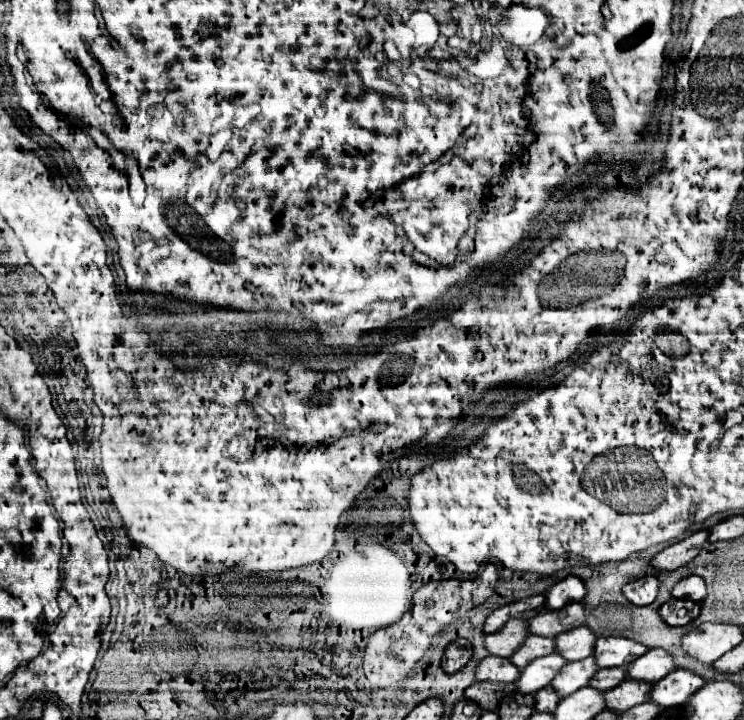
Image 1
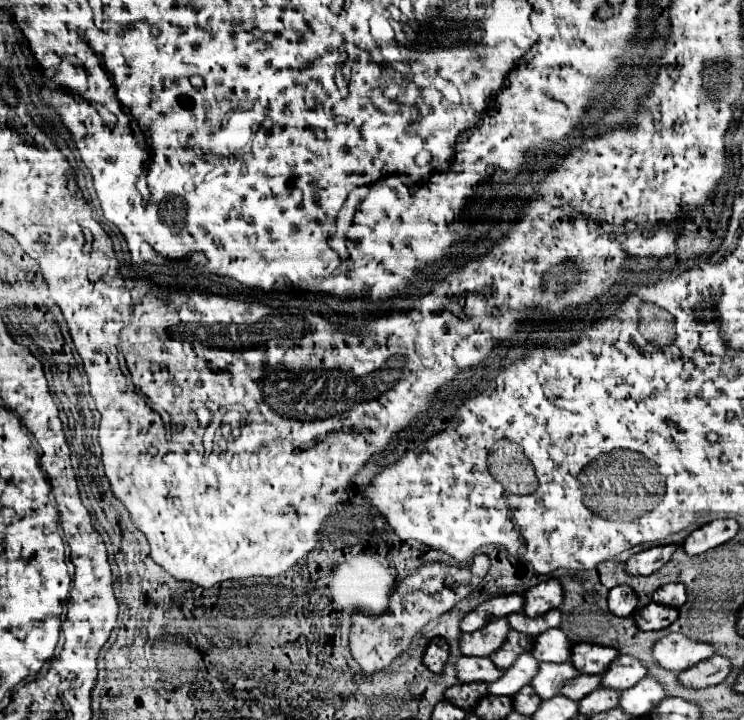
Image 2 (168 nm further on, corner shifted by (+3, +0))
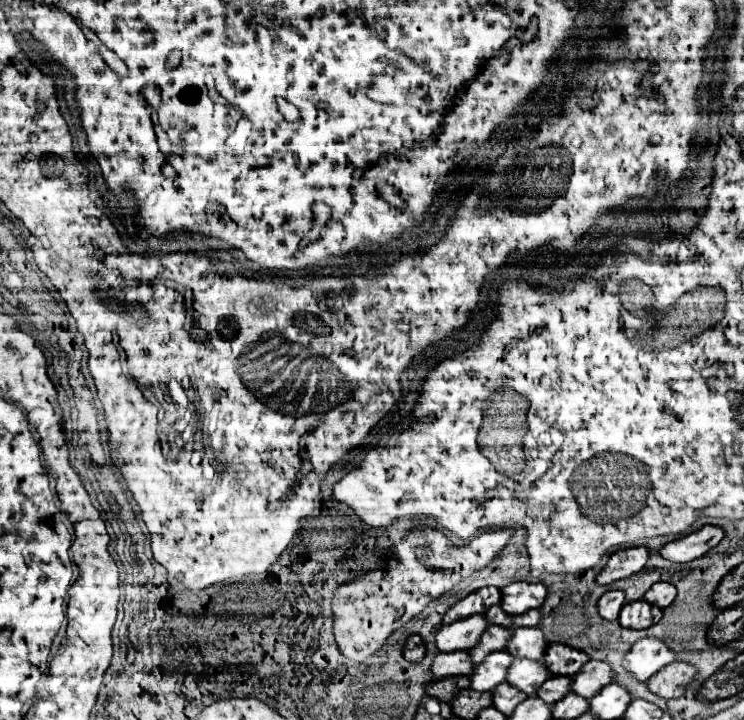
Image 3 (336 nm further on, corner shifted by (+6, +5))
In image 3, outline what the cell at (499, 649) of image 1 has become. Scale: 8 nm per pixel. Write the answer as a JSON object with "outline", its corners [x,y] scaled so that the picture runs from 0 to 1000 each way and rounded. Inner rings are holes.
{"outline":[[[630,856],[628,861],[617,861],[612,867],[593,869],[587,878],[587,897],[633,903],[641,897],[652,872],[655,872],[652,856]]]}

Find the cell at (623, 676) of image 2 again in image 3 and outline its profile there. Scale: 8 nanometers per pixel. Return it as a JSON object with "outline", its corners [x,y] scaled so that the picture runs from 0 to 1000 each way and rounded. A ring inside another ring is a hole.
{"outline":[[[792,917],[792,919],[781,928],[781,933],[773,936],[767,958],[776,961],[778,967],[797,969],[808,956],[813,956],[813,953],[821,950],[824,944],[827,944],[827,933],[821,931],[821,925],[819,925],[816,919]]]}

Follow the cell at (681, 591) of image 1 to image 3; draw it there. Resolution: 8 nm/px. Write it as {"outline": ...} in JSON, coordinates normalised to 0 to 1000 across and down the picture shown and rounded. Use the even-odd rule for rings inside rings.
{"outline":[[[883,808],[870,819],[864,833],[883,839],[886,844],[897,844],[907,833],[907,828],[910,828],[910,817],[902,814],[902,808]]]}

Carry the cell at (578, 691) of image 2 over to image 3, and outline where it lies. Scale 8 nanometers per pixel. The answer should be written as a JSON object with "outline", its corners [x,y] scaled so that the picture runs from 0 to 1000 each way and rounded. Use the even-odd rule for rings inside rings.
{"outline":[[[741,939],[727,956],[724,956],[724,969],[735,972],[735,978],[743,978],[743,975],[751,975],[757,967],[765,964],[767,958],[767,942],[765,939]]]}

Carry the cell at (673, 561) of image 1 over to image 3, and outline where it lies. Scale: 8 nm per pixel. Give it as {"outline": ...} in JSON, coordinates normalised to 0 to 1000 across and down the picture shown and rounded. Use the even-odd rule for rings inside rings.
{"outline":[[[859,758],[859,761],[837,761],[837,764],[829,764],[816,786],[810,789],[808,800],[802,803],[805,811],[821,811],[827,806],[835,806],[835,803],[843,803],[853,794],[859,794],[872,778],[872,764]]]}

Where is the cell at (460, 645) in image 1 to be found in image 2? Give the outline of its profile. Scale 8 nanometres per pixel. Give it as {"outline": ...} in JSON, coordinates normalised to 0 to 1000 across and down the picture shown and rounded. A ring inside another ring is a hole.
{"outline":[[[583,885],[583,888],[575,893],[575,899],[573,899],[570,910],[567,910],[567,921],[570,921],[578,932],[591,935],[599,915],[602,915],[602,893],[594,890],[591,885]]]}

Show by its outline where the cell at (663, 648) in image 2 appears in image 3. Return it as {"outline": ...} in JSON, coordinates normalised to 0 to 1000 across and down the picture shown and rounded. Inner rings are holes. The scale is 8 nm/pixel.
{"outline":[[[862,886],[851,894],[848,906],[840,911],[837,925],[856,942],[856,944],[872,944],[880,933],[886,933],[891,925],[910,919],[913,908],[902,903],[891,889],[886,886]]]}

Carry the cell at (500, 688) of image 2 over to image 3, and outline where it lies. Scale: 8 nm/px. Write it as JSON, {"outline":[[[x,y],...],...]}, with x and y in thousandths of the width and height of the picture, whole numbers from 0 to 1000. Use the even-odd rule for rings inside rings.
{"outline":[[[660,906],[649,922],[638,925],[638,933],[633,936],[633,956],[644,961],[663,961],[671,950],[679,947],[681,931],[687,925],[687,906]]]}

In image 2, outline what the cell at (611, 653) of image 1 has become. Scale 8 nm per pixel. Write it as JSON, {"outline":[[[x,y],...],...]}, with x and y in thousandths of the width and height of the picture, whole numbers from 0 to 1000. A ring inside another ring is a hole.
{"outline":[[[777,893],[777,896],[769,896],[766,921],[780,935],[804,938],[804,935],[812,935],[815,932],[815,926],[823,921],[825,913],[831,913],[831,904],[825,904],[820,899]]]}

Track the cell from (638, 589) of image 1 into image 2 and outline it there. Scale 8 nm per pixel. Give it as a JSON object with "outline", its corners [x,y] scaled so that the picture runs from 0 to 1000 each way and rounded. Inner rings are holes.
{"outline":[[[831,813],[817,824],[817,846],[831,857],[847,857],[858,843],[858,829],[844,813]]]}

